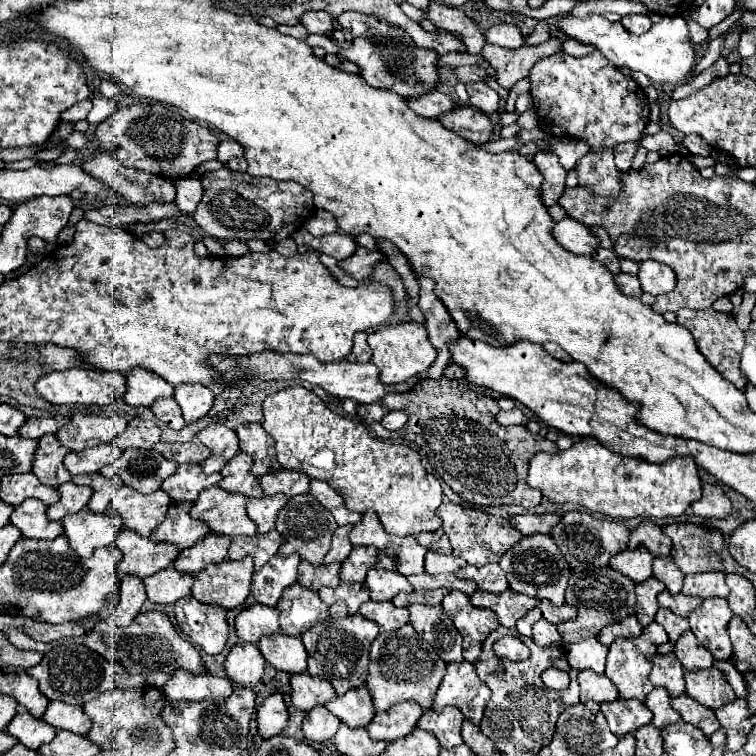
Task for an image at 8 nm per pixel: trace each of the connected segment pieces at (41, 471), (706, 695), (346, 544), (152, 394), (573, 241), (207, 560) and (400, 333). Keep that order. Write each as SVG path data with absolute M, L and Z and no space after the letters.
M46 434L44 438L38 440L32 472L38 476L42 484L52 488L58 488L60 484L70 482L70 474L62 464L66 454L68 454L66 446L62 446L54 434Z
M718 668L686 672L686 692L700 704L718 710L720 706L736 700L736 694Z
M338 526L332 534L332 548L324 558L324 564L332 564L332 562L344 562L352 550L352 544L348 540L352 526Z
M140 366L126 374L126 386L128 390L124 394L124 402L132 406L150 406L156 398L168 398L174 394L174 388L164 382L164 378Z
M572 218L556 222L552 234L572 254L592 254L600 246L600 240L590 232L590 228Z
M208 534L194 546L182 550L174 560L174 568L186 574L196 574L204 570L208 564L220 564L228 558L230 540L232 538L222 534Z
M418 322L386 324L378 328L376 332L368 334L368 344L372 348L372 362L380 368L380 380L384 384L398 384L408 380L414 374L426 372L436 358L436 348L428 340L426 326Z

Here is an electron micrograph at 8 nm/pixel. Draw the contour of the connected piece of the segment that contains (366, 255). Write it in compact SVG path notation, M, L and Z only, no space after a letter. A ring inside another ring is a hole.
M356 248L356 252L350 256L350 258L346 258L346 260L340 260L338 262L338 266L348 274L348 276L352 276L354 280L366 280L368 278L368 274L370 274L370 270L372 270L372 266L376 264L376 262L380 262L382 260L382 254L378 252L378 250L366 250L366 248Z

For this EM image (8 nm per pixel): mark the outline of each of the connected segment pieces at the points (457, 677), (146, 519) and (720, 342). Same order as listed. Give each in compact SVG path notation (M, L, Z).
M450 662L448 672L434 696L434 710L456 706L470 722L480 724L488 698L490 690L476 676L476 670L470 662Z
M128 486L118 488L116 496L110 502L110 510L122 516L124 526L144 536L150 536L150 532L160 522L164 522L168 506L170 498L164 494L164 490L156 490L156 494L140 494Z
M682 308L676 312L676 324L688 328L692 332L692 336L696 338L696 344L700 348L700 352L706 356L706 360L726 378L730 380L738 390L744 390L746 386L746 378L744 372L740 370L740 358L742 358L742 348L744 348L744 332L736 326L736 320L732 314L720 314L714 308L708 310L690 310L690 308Z

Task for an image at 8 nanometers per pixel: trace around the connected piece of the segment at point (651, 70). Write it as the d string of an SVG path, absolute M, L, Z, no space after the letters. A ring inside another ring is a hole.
M574 14L560 16L556 22L556 28L564 36L574 38L584 46L586 44L594 46L614 66L618 66L618 68L626 66L630 70L638 70L656 82L684 84L692 76L694 66L696 66L696 50L688 42L688 28L686 28L686 22L682 16L664 16L658 24L654 24L642 36L628 34L628 30L624 30L624 26L620 22L610 22L596 14L590 14L584 18L578 18Z

